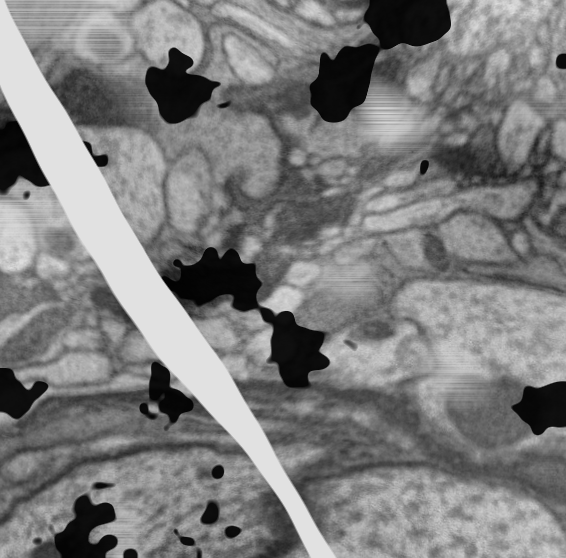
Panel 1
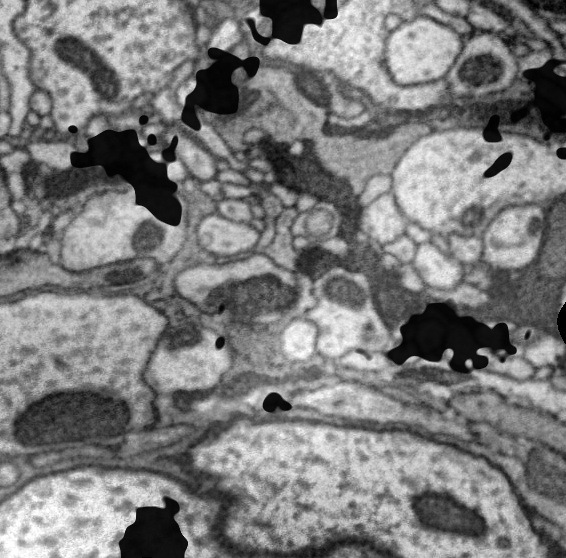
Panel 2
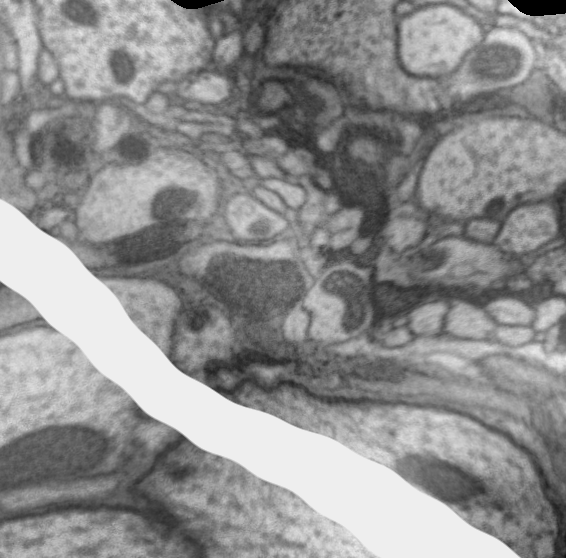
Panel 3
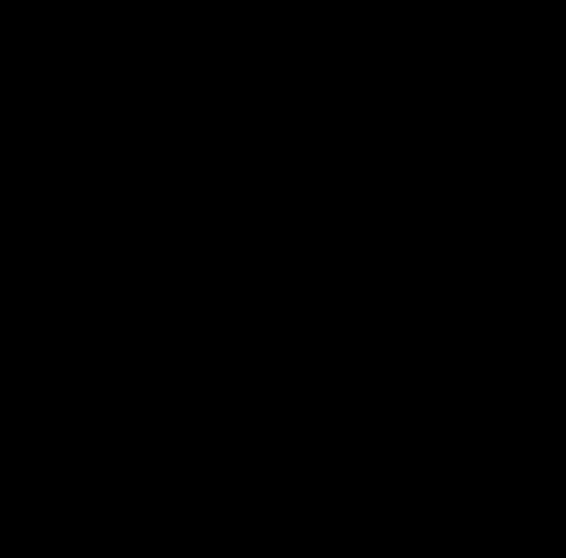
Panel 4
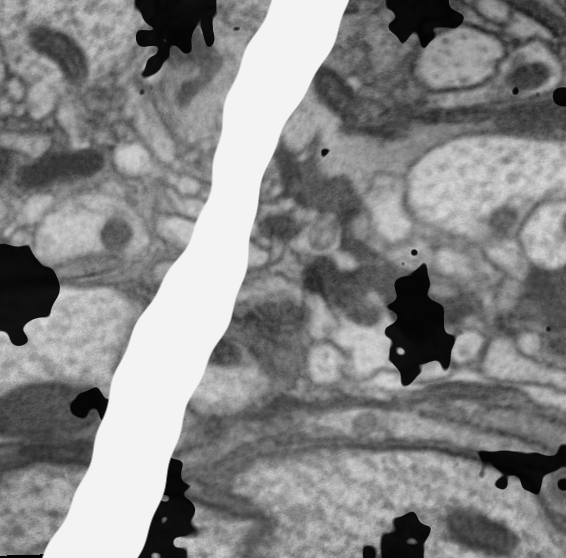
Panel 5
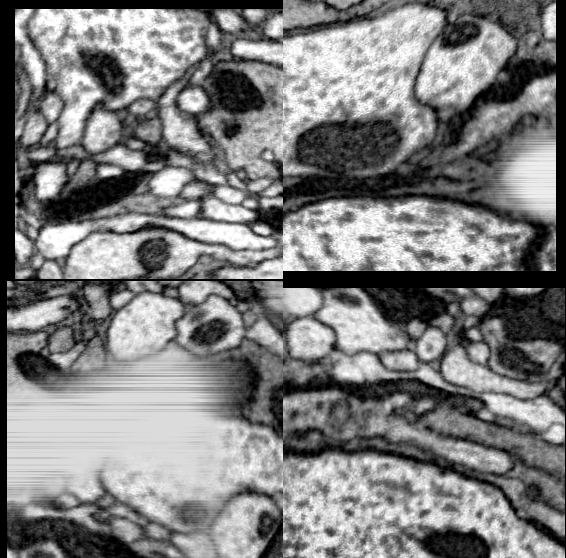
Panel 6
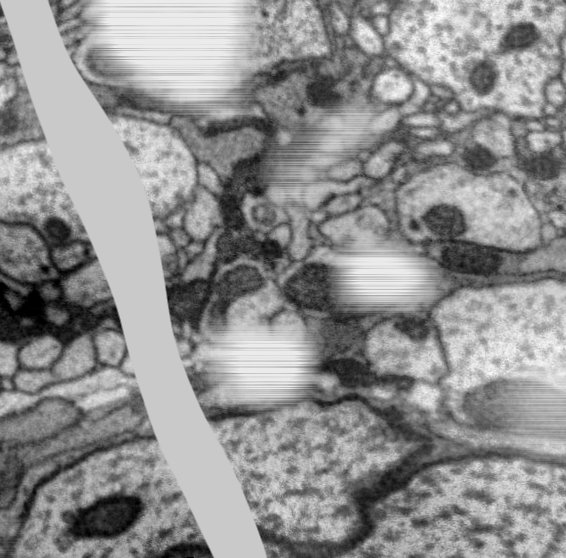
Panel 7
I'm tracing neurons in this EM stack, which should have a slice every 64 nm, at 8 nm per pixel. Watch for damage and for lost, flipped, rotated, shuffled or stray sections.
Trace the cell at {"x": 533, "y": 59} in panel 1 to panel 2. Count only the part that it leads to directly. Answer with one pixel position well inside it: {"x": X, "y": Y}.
{"x": 41, "y": 102}

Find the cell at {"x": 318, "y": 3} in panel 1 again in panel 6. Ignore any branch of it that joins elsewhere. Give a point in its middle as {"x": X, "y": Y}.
{"x": 282, "y": 24}

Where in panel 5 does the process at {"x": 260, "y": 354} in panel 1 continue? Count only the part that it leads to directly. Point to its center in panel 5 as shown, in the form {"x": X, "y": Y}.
{"x": 325, "y": 365}

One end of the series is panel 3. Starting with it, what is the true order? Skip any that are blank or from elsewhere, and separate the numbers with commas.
3, 7, 2, 5, 6, 1

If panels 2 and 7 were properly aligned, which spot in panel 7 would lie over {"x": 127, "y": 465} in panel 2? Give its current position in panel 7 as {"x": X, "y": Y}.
{"x": 463, "y": 455}

